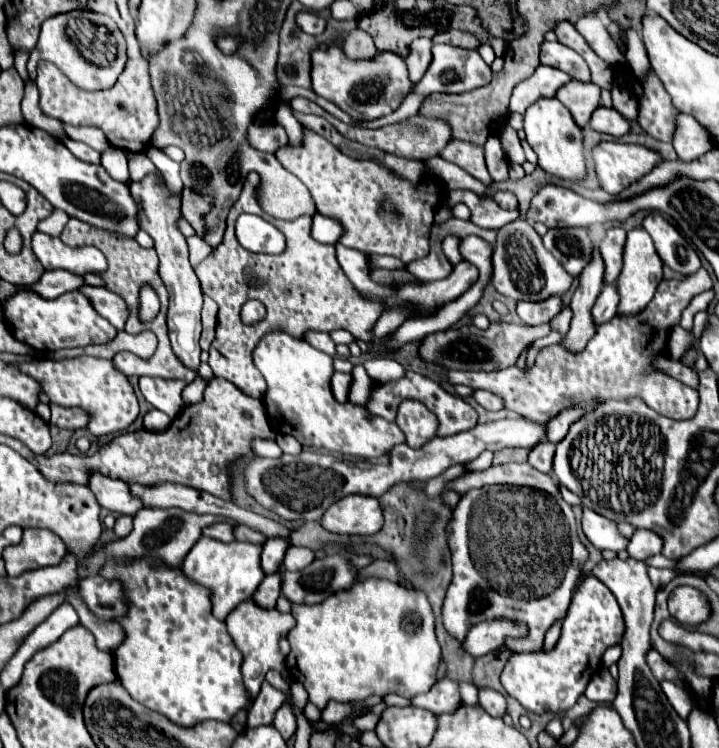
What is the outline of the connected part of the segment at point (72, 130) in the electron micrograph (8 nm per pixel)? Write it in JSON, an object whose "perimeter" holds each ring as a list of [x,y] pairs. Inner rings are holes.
{"perimeter":[[[63,123],[63,127],[68,138],[72,138],[72,140],[80,140],[80,142],[92,146],[92,148],[98,150],[98,152],[102,152],[104,146],[108,146],[108,138],[106,138],[104,132],[98,128],[75,127],[65,123]]]}

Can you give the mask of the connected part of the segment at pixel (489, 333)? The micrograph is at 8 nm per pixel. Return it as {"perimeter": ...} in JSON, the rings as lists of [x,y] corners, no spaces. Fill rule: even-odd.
{"perimeter":[[[494,322],[488,330],[478,330],[474,324],[462,326],[460,330],[444,330],[430,334],[422,346],[420,356],[428,362],[436,362],[444,368],[458,368],[458,370],[504,370],[516,364],[518,356],[538,338],[544,338],[550,334],[550,324],[540,326],[518,326],[518,324],[506,324],[506,322]]]}

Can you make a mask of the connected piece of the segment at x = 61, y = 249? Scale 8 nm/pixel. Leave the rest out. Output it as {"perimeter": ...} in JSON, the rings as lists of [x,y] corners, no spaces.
{"perimeter":[[[36,232],[32,238],[32,248],[44,270],[68,270],[74,274],[92,274],[102,266],[102,252],[92,246],[70,248],[60,238],[52,238],[48,234]]]}

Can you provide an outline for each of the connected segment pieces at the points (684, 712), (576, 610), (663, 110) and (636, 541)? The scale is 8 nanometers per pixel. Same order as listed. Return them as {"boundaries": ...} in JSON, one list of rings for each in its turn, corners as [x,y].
{"boundaries":[[[[660,682],[660,686],[662,686],[662,692],[666,694],[668,702],[670,702],[670,704],[674,706],[674,710],[678,712],[678,716],[680,716],[682,720],[686,720],[688,714],[690,714],[690,710],[694,708],[694,706],[692,706],[692,700],[688,698],[688,694],[686,694],[678,684],[674,684],[674,682]]],[[[588,576],[572,596],[558,644],[550,652],[512,654],[500,678],[502,686],[526,710],[564,712],[576,704],[580,694],[584,694],[592,674],[602,666],[604,650],[620,644],[622,634],[624,620],[616,598],[598,578]]],[[[652,72],[652,80],[644,84],[644,96],[640,98],[638,122],[650,136],[662,142],[670,142],[674,132],[674,118],[676,118],[676,108],[672,108],[668,92]]],[[[636,530],[626,546],[626,552],[636,560],[646,560],[648,556],[660,554],[660,548],[660,536],[654,536],[654,532],[648,530]]]]}

